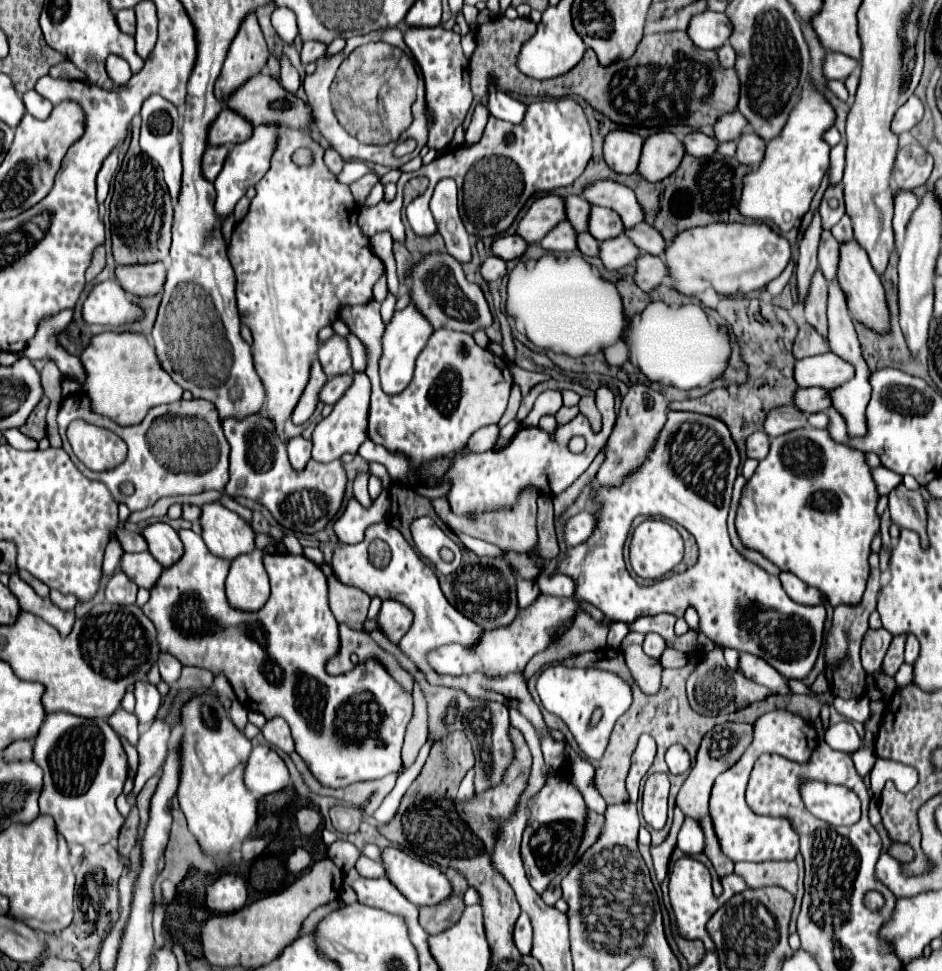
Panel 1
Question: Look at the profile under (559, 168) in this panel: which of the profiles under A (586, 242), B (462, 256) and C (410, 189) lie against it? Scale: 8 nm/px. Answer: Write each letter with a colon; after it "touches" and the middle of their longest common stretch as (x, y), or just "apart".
A: apart
B: touches (456, 200)
C: touches (421, 176)

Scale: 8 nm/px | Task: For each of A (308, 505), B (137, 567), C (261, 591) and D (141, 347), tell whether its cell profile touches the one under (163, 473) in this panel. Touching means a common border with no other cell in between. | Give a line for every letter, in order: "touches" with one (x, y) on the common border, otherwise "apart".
A: touches (228, 454)
B: apart
C: apart
D: touches (131, 424)

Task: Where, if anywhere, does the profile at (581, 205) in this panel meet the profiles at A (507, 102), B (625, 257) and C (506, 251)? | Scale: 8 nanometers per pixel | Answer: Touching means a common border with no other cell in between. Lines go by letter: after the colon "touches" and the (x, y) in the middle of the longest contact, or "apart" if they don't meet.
A: apart
B: apart
C: apart

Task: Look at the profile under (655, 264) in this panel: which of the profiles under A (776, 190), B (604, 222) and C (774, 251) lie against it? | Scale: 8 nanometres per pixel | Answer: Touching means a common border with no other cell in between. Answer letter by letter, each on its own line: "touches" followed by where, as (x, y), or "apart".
A: apart
B: apart
C: touches (667, 269)

